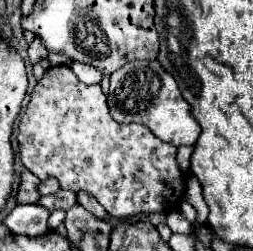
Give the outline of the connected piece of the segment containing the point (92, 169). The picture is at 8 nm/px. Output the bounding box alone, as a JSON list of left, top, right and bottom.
[20,66,186,218]

